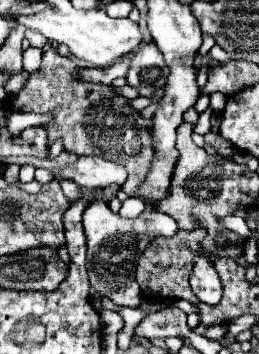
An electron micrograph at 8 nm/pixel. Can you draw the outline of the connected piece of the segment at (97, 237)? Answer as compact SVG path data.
M92 200L92 204L86 206L84 210L84 232L88 240L88 274L90 274L90 284L96 292L108 296L114 304L122 306L140 306L142 296L140 288L134 280L134 274L126 270L126 262L136 264L140 252L144 252L150 242L160 236L172 236L178 230L176 222L158 210L144 210L140 218L128 220L122 218L120 214L114 214L104 200Z

